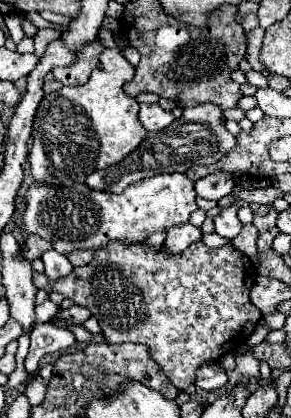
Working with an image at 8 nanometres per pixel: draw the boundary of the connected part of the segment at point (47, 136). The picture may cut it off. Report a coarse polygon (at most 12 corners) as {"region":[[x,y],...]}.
{"region":[[105,47],[85,85],[41,99],[33,181],[83,183],[145,139]]}

